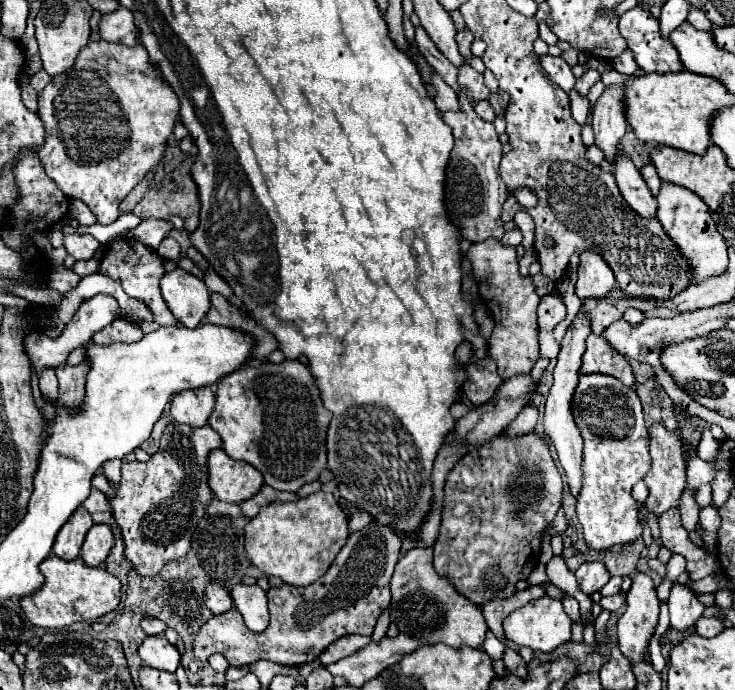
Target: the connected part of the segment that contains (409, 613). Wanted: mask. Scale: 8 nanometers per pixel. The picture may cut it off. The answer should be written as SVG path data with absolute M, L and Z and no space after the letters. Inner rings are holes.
M414 547L404 557L400 557L396 571L390 579L390 593L390 621L398 625L400 633L414 635L426 645L446 643L450 647L482 647L488 631L482 609L468 601L464 595L456 593L452 583L434 571L432 549Z

